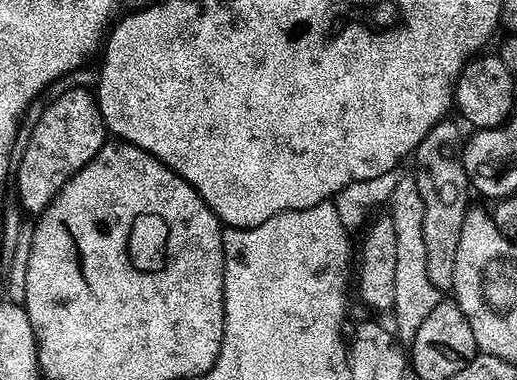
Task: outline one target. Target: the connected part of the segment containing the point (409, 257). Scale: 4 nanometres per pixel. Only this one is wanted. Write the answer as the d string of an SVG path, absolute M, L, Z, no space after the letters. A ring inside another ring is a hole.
M402 177L392 189L388 202L388 218L396 229L396 293L394 294L393 330L403 344L414 340L416 329L436 309L440 293L428 281L428 261L424 261L424 201L420 201L420 189L413 177Z

